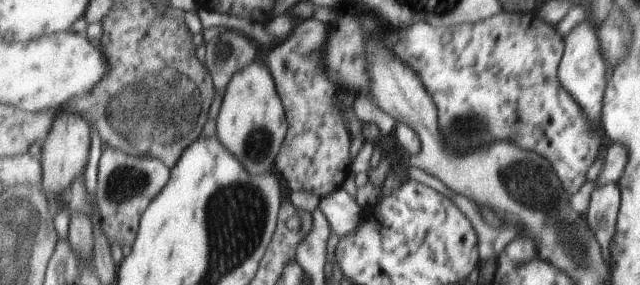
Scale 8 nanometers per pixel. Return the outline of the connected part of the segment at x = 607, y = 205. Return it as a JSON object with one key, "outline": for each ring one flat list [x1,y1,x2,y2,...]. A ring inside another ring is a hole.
{"outline":[[617,184,598,186,590,194,586,213,587,226,593,230,593,236,601,247,602,259,608,267,612,262,608,245,614,233,619,201]]}

